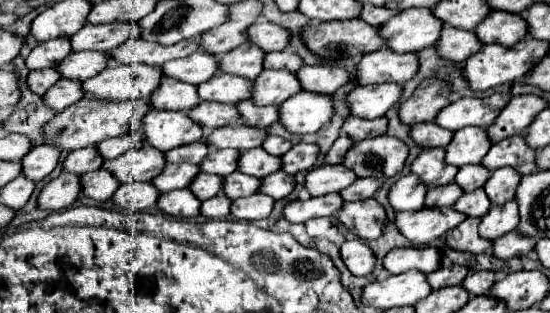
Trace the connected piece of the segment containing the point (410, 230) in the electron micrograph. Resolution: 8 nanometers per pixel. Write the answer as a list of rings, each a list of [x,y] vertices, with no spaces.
[[[423,207],[419,211],[397,213],[395,227],[415,247],[423,247],[423,245],[429,245],[431,241],[435,241],[437,237],[443,237],[449,229],[459,225],[463,219],[467,219],[467,217],[459,211],[455,211],[453,207],[441,207],[441,209]]]

